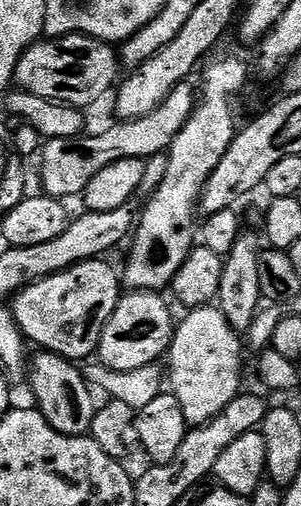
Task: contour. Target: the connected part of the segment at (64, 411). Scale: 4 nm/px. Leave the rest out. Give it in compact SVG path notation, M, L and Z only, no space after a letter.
M45 351L37 354L39 357L29 362L28 378L30 377L30 389L34 392L36 408L44 415L44 419L56 431L60 431L69 437L85 437L89 434L96 404L95 394L88 384L83 370L75 362L67 361L66 358L47 353Z

